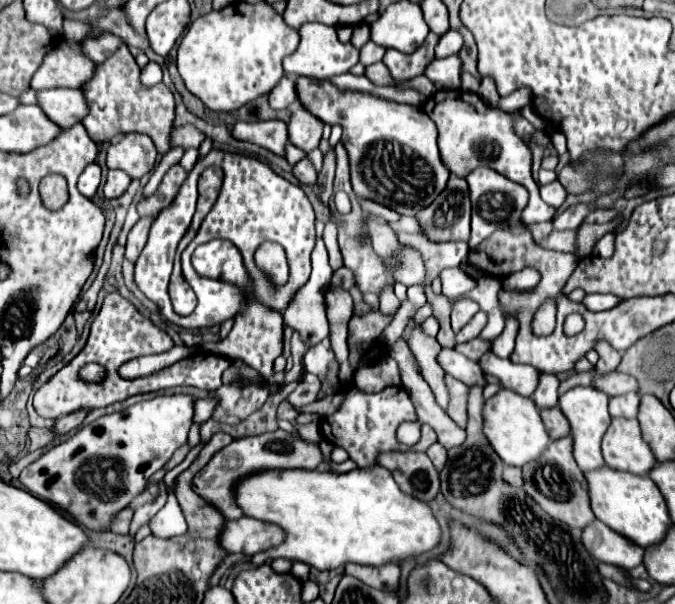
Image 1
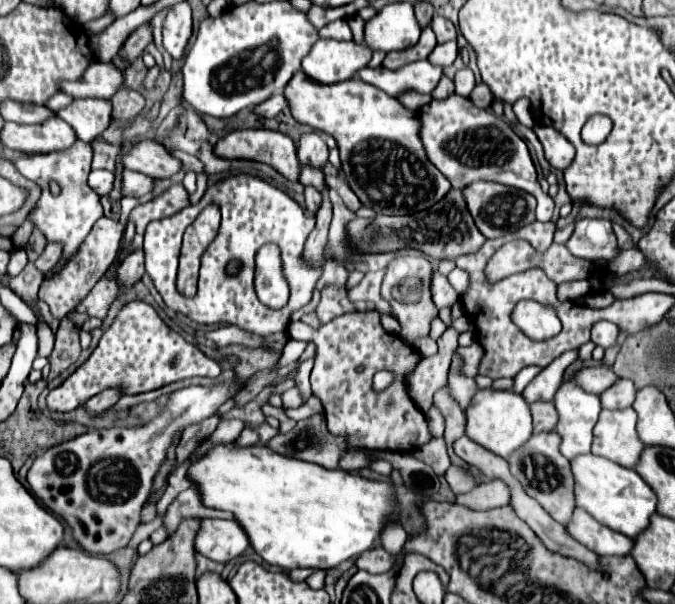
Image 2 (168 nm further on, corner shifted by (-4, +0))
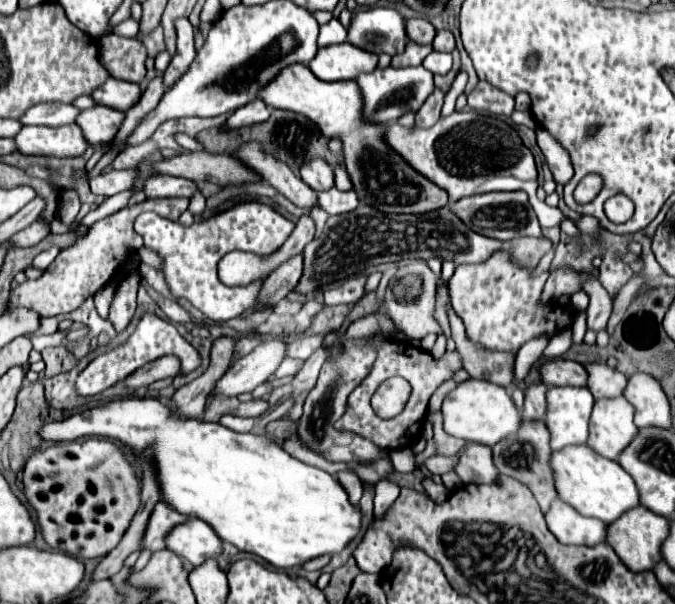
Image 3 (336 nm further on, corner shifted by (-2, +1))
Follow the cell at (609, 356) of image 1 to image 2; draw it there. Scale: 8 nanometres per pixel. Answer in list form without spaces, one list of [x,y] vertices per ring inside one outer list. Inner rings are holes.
[[[598,321],[594,323],[592,327],[592,341],[602,347],[602,349],[608,349],[612,345],[616,345],[616,339],[618,339],[618,327],[612,325],[610,321]]]

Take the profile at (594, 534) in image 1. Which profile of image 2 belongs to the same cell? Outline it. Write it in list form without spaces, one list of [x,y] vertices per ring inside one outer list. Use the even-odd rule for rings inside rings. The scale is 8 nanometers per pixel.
[[[584,509],[574,511],[566,529],[576,541],[586,545],[600,557],[612,557],[612,555],[626,557],[626,555],[630,555],[630,551],[634,547],[634,539],[630,539],[618,531],[612,531],[606,525],[600,525]]]

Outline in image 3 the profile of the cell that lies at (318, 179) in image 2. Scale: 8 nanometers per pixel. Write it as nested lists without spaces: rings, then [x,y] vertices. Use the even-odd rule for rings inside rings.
[[[332,188],[328,192],[318,192],[318,204],[326,214],[340,215],[354,210],[358,198],[356,192],[340,192],[338,188]]]

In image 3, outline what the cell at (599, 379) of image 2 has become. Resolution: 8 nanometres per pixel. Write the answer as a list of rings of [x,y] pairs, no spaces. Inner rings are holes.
[[[550,360],[540,366],[540,378],[548,386],[586,386],[586,368],[574,360]]]

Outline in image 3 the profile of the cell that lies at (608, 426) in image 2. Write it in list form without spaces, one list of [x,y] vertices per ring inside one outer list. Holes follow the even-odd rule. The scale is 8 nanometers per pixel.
[[[622,396],[614,400],[596,400],[590,416],[588,446],[604,458],[618,460],[620,452],[632,442],[638,430],[632,416],[634,408]]]

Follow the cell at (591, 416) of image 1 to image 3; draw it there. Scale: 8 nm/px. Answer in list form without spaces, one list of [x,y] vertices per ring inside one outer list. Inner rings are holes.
[[[584,386],[550,388],[546,398],[548,408],[544,422],[550,432],[552,450],[562,450],[570,444],[586,444],[588,418],[594,404],[590,390]]]

